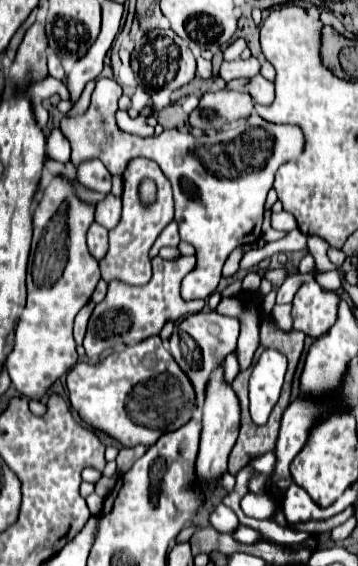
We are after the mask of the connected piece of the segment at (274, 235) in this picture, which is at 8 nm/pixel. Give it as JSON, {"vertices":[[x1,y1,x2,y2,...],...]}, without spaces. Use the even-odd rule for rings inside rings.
{"vertices":[[271,209,264,212,264,220,262,224,262,238,266,242,273,242,283,238,287,233,280,233,279,231,276,231,271,227,271,225,269,224,269,214,272,214]]}

